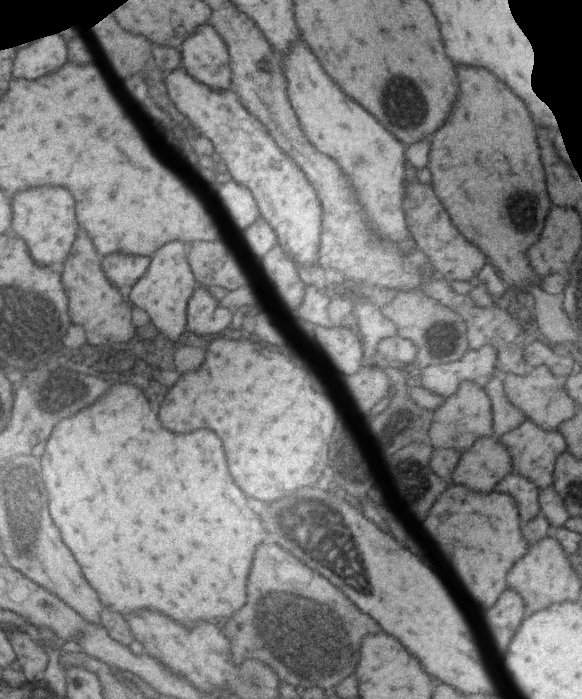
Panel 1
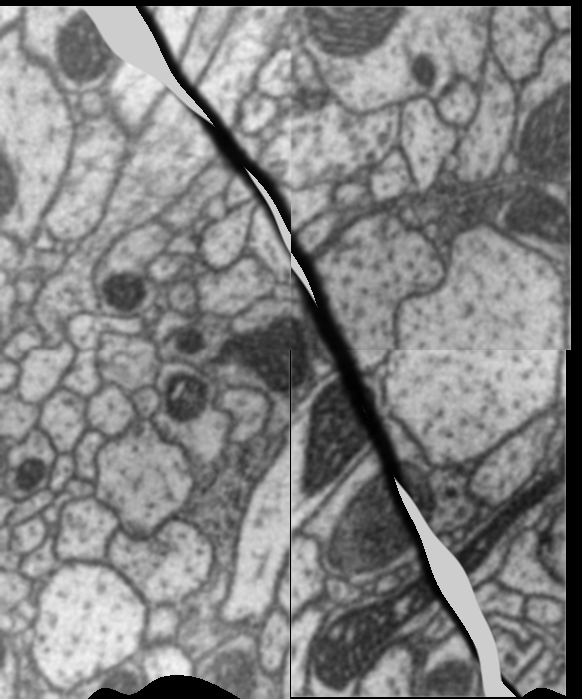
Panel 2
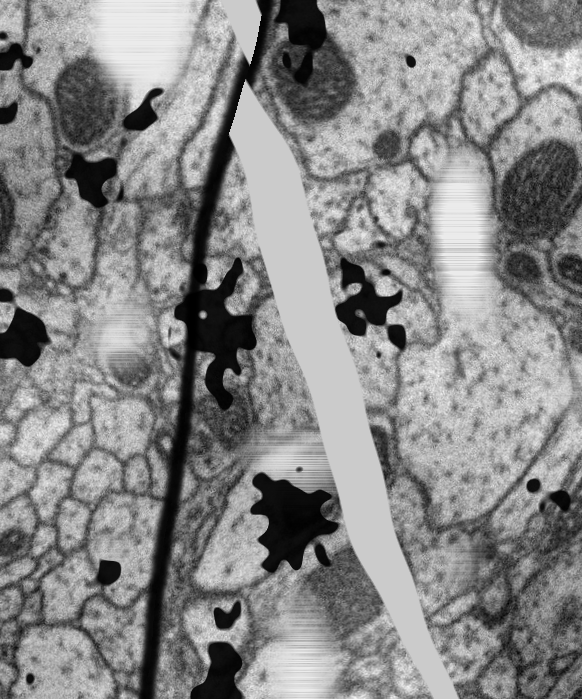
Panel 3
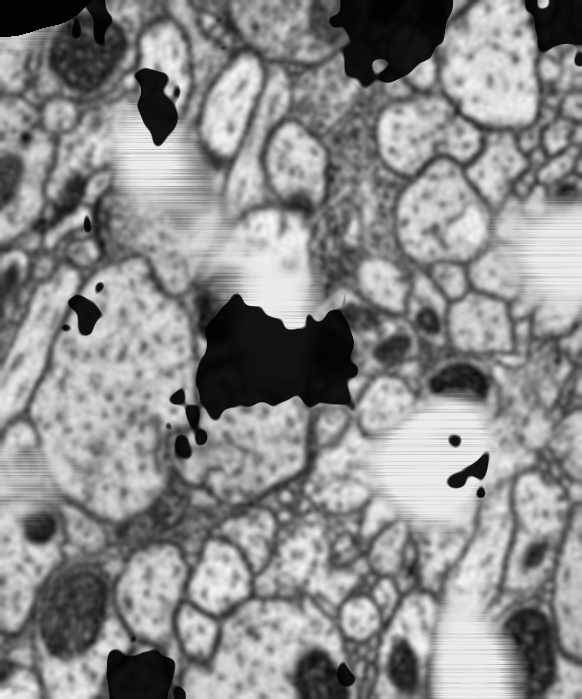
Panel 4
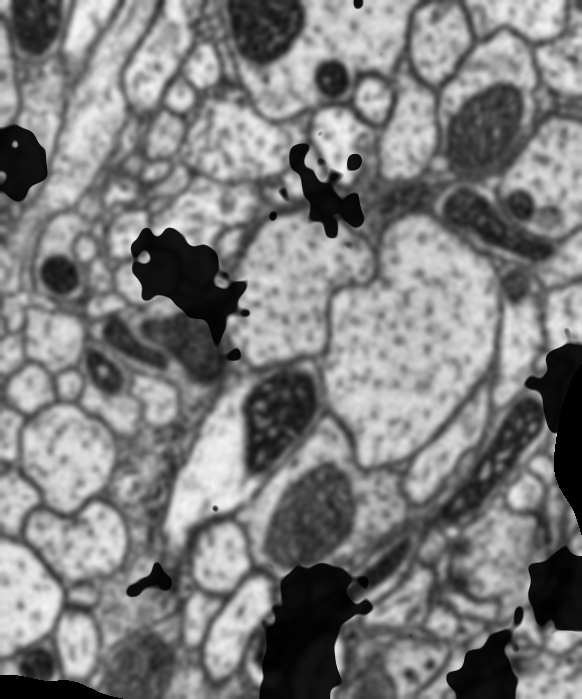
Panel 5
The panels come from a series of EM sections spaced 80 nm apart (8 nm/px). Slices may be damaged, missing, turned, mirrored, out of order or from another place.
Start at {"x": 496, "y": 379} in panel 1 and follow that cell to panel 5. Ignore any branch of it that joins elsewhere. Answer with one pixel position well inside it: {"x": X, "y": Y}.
{"x": 8, "y": 355}

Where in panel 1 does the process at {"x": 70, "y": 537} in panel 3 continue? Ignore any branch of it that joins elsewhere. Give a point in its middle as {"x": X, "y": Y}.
{"x": 528, "y": 493}

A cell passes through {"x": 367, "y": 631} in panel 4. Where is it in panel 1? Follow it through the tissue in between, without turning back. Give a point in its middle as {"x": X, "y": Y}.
{"x": 237, "y": 202}

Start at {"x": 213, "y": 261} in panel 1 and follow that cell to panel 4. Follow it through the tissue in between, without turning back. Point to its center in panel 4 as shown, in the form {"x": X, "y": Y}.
{"x": 302, "y": 564}

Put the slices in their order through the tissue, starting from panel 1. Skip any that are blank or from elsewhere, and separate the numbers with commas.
1, 2, 5, 3, 4

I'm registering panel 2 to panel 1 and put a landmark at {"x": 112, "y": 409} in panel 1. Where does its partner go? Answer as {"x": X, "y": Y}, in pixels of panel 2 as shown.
{"x": 482, "y": 253}

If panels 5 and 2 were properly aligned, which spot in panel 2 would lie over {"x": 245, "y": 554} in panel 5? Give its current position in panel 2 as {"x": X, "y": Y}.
{"x": 314, "y": 556}

